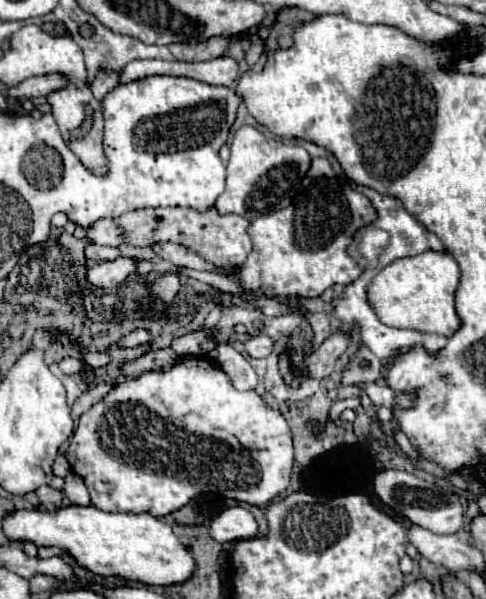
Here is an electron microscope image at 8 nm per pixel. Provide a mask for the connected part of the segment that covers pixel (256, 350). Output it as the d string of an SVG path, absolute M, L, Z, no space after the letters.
M251 336L245 342L245 350L253 356L253 358L261 358L261 356L269 356L273 352L273 340L269 336Z

